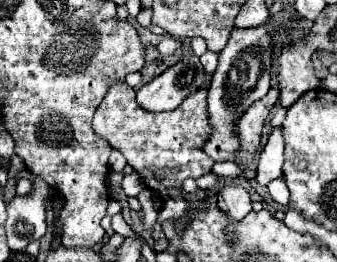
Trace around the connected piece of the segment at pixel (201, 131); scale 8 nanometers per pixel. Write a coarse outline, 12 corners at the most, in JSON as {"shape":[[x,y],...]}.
{"shape":[[109,88],[93,130],[163,200],[157,222],[187,212],[181,182],[211,172],[207,90],[145,112]]}

